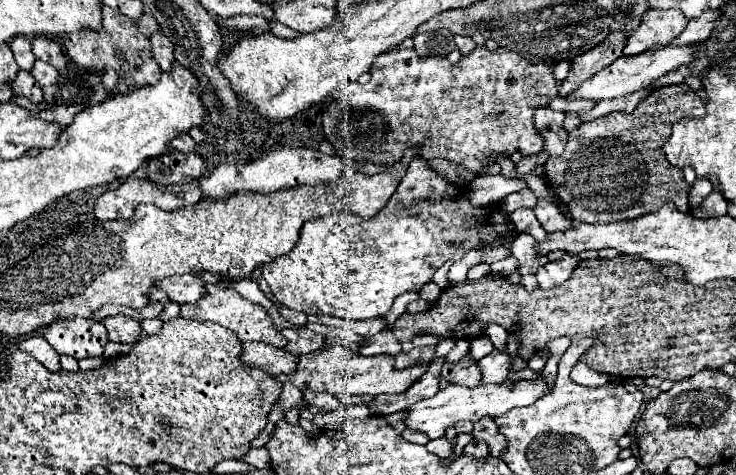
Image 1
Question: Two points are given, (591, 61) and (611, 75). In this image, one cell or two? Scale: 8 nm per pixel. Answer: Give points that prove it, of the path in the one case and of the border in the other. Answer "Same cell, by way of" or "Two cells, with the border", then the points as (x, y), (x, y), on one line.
Two cells, with the border (569, 98), (569, 95), (573, 94), (582, 85), (582, 82), (592, 78), (594, 74), (603, 70), (606, 66), (611, 66), (614, 60), (623, 55)

